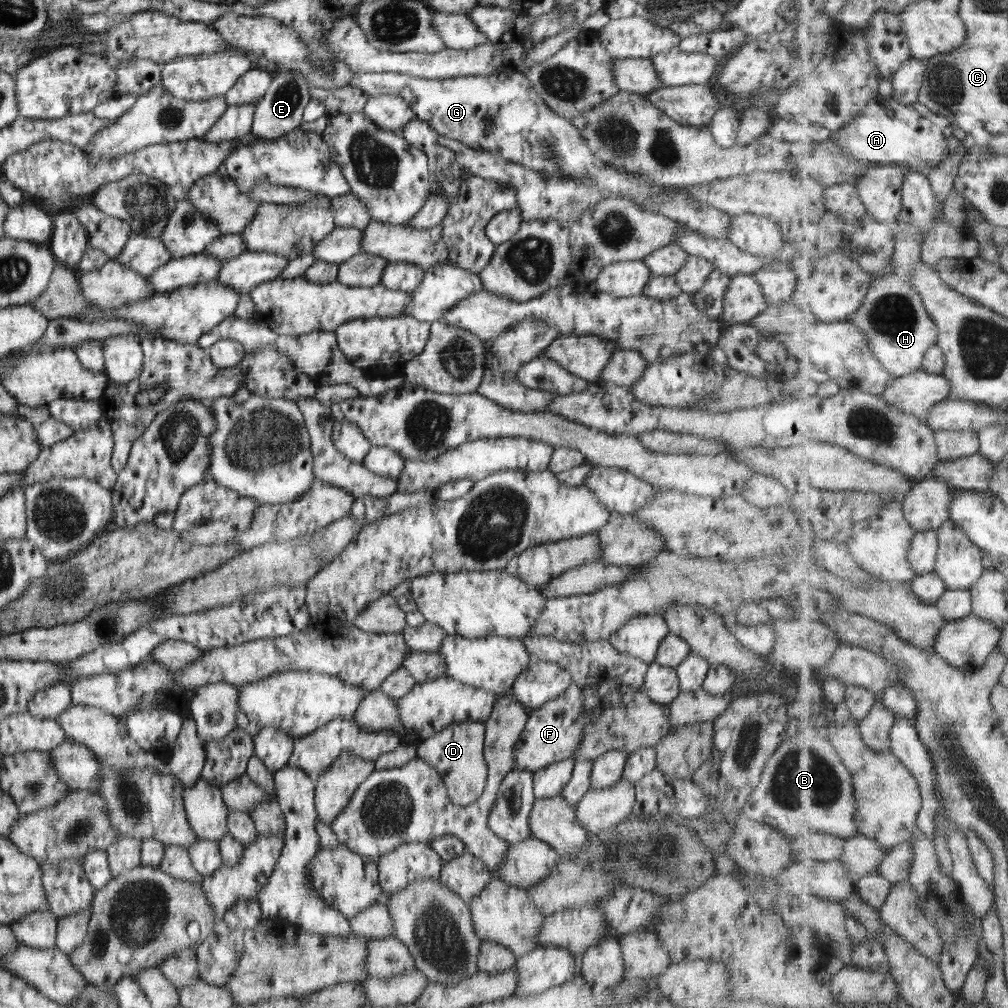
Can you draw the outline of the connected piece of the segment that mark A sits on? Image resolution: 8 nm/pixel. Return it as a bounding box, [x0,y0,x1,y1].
[833,96,953,173]

